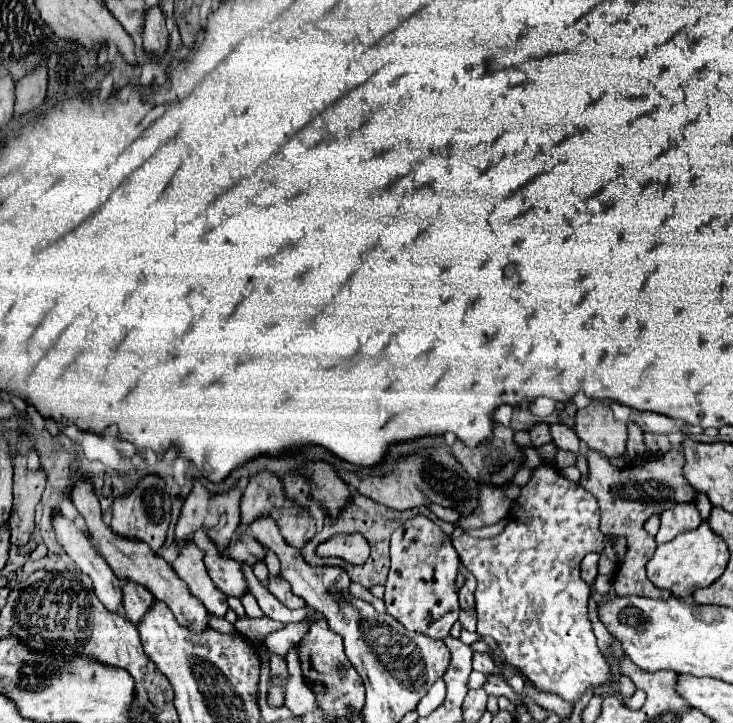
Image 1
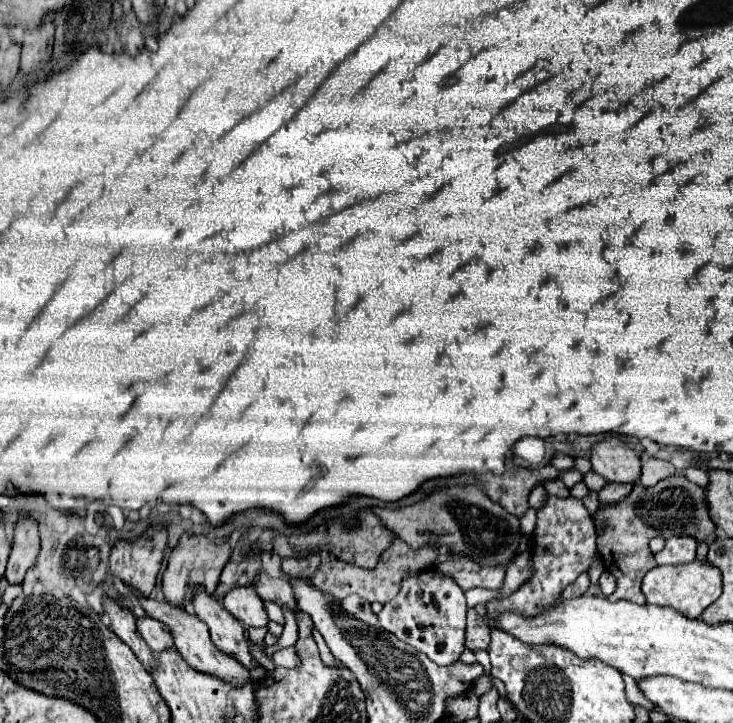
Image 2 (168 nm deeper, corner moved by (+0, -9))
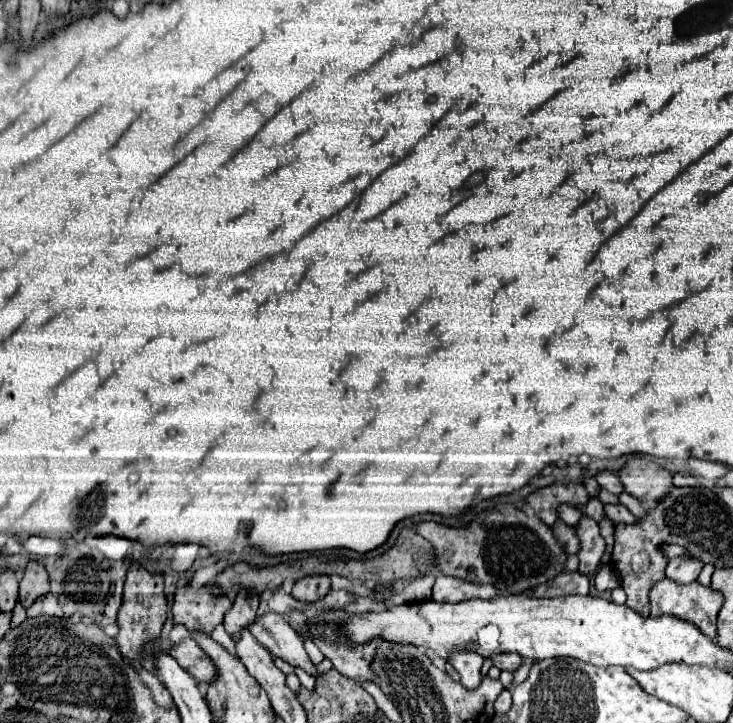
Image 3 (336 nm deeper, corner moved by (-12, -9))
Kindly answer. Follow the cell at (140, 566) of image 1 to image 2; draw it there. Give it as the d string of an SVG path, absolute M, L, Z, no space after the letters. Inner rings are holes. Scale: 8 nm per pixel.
M138 595L138 603L142 605L142 609L144 609L150 617L160 619L160 621L170 629L170 633L172 633L172 637L174 637L176 649L182 653L182 657L186 659L186 663L188 663L190 667L194 667L194 669L198 669L198 671L204 671L204 673L218 675L218 677L222 677L222 679L226 679L226 681L232 681L234 685L242 685L244 681L250 679L248 671L246 671L240 663L236 663L232 657L224 655L224 653L212 643L212 639L210 639L210 635L208 635L206 623L200 621L196 615L188 613L184 607L172 607L172 603L168 603L168 601L144 599L142 595Z

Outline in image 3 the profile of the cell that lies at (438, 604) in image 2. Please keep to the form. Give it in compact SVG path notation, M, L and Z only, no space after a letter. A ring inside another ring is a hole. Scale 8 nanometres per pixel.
M462 651L462 653L452 655L448 663L460 675L460 685L462 687L472 691L472 689L476 689L480 685L480 681L482 681L480 669L482 669L482 663L484 663L484 659L480 655L474 655L472 651Z

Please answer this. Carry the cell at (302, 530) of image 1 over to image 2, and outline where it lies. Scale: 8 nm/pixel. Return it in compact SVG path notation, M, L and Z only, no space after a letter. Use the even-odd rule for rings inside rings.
M306 555L306 557L284 557L282 559L282 571L292 577L312 577L320 563L320 555Z

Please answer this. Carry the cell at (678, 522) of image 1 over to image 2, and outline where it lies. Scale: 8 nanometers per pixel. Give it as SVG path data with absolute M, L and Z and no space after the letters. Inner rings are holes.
M670 537L666 539L666 545L662 551L656 553L658 565L678 565L688 563L696 557L696 539L692 537Z

